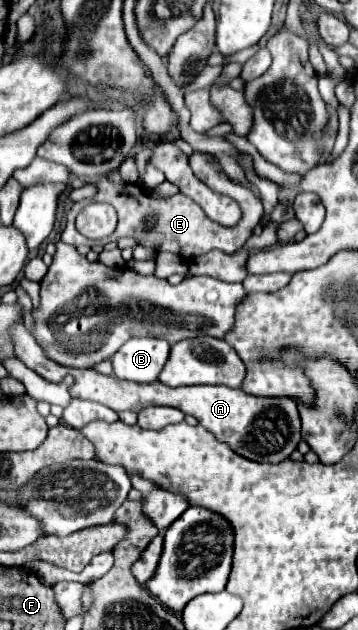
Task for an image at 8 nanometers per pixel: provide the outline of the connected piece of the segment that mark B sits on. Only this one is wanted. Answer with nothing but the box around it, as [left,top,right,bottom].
[112,337,170,383]

